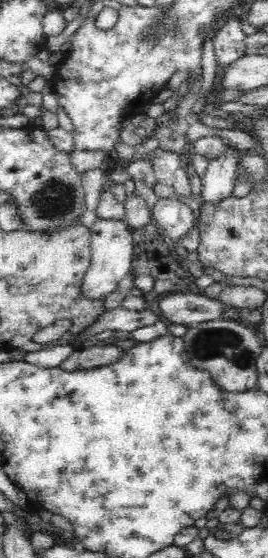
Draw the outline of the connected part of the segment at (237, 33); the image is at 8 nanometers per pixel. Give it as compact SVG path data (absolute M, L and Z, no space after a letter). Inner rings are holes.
M228 16L222 22L224 25L213 34L212 39L218 66L224 71L232 62L236 62L249 52L245 43L246 35L241 27L242 19Z

